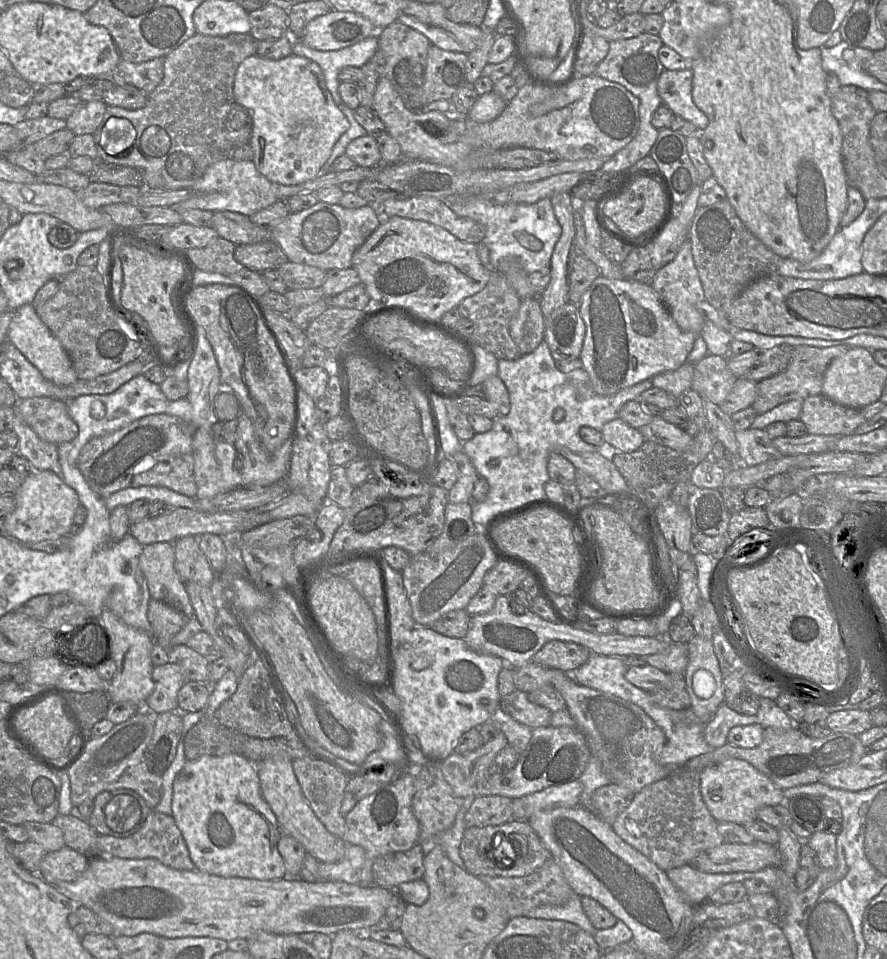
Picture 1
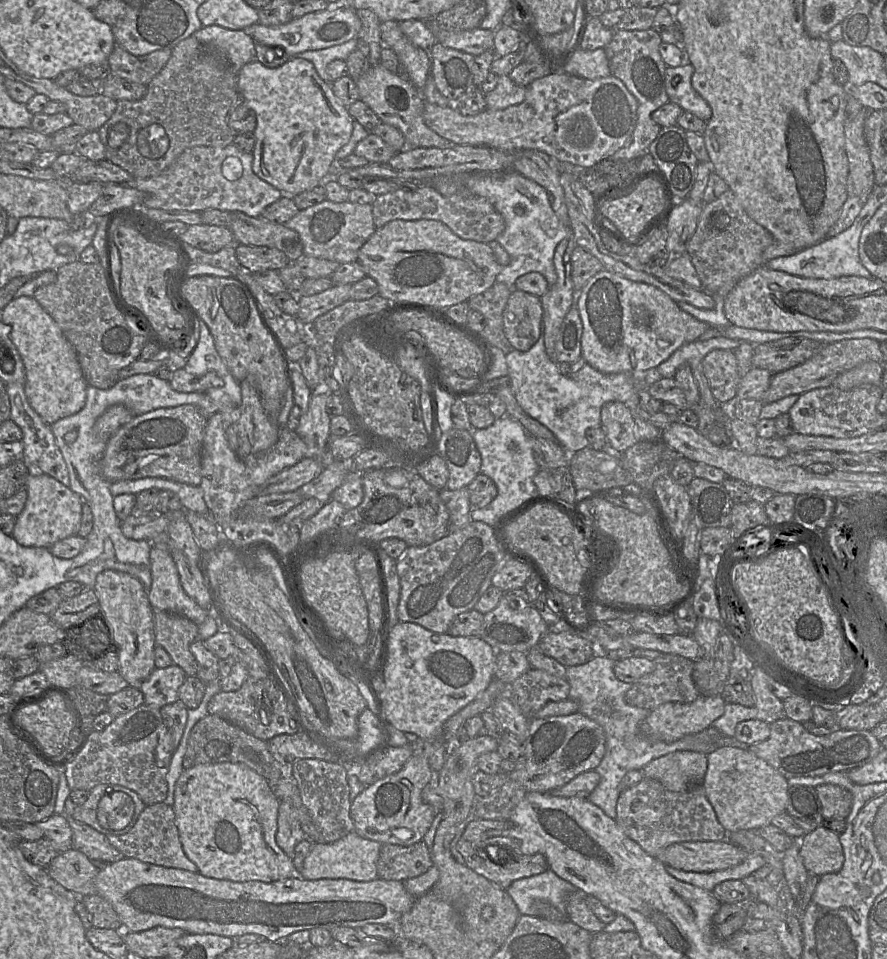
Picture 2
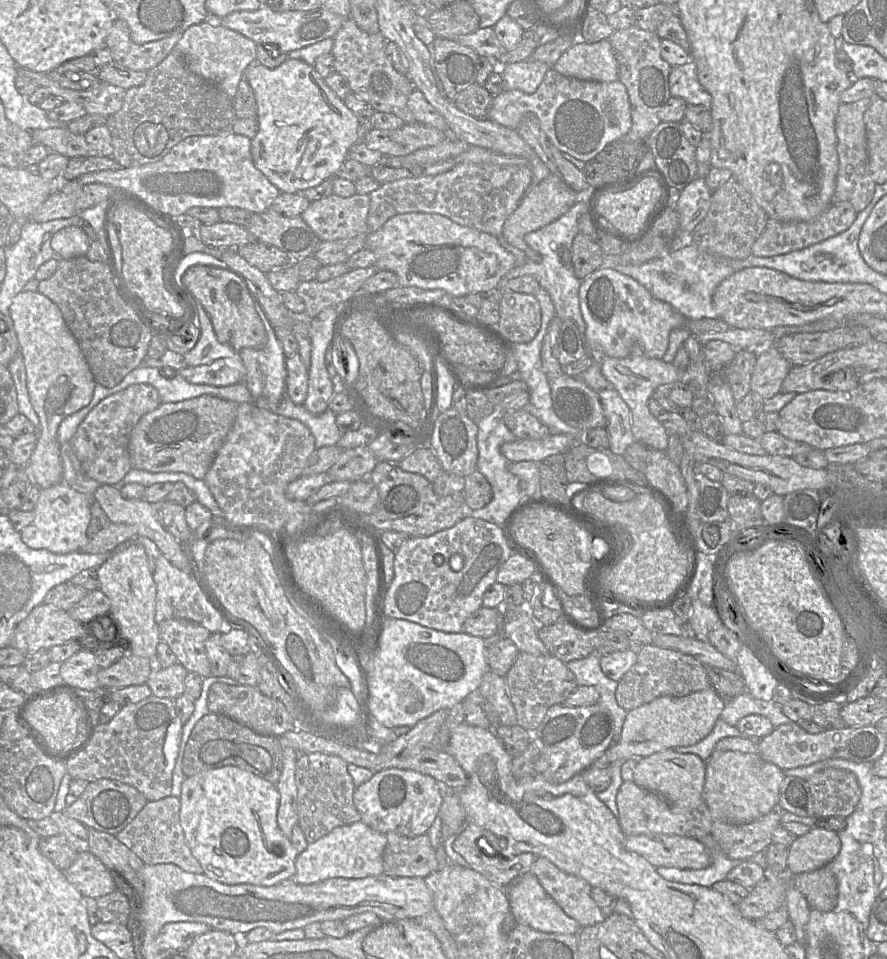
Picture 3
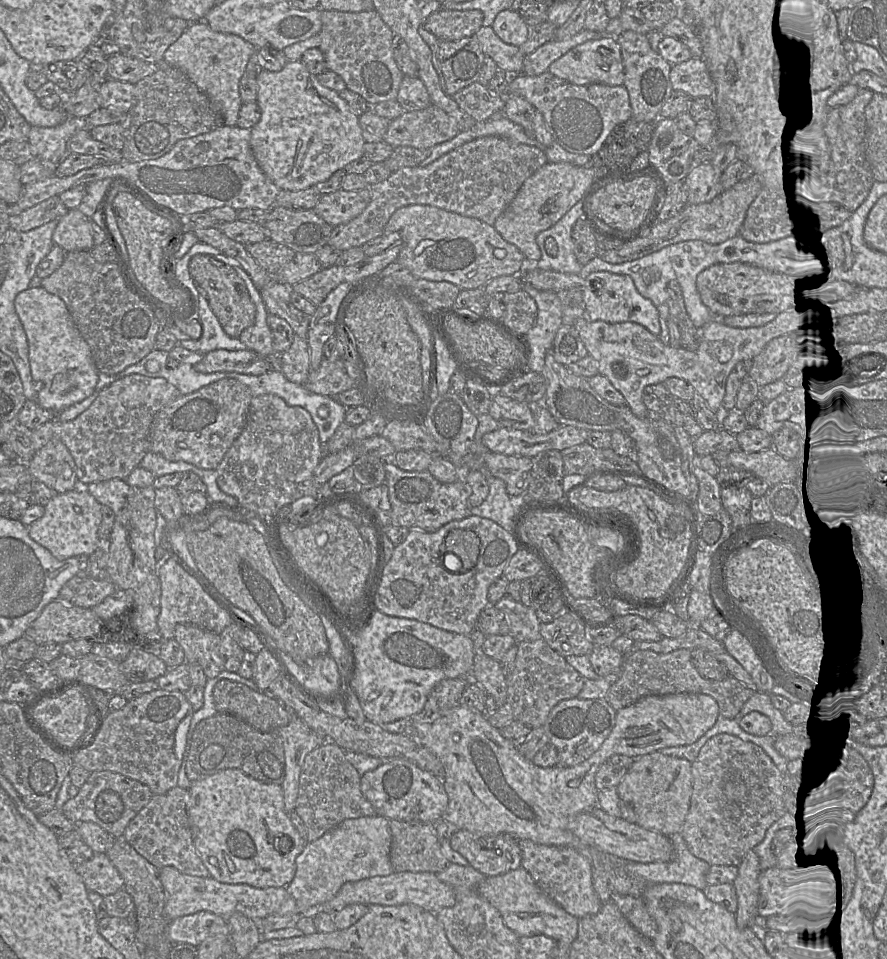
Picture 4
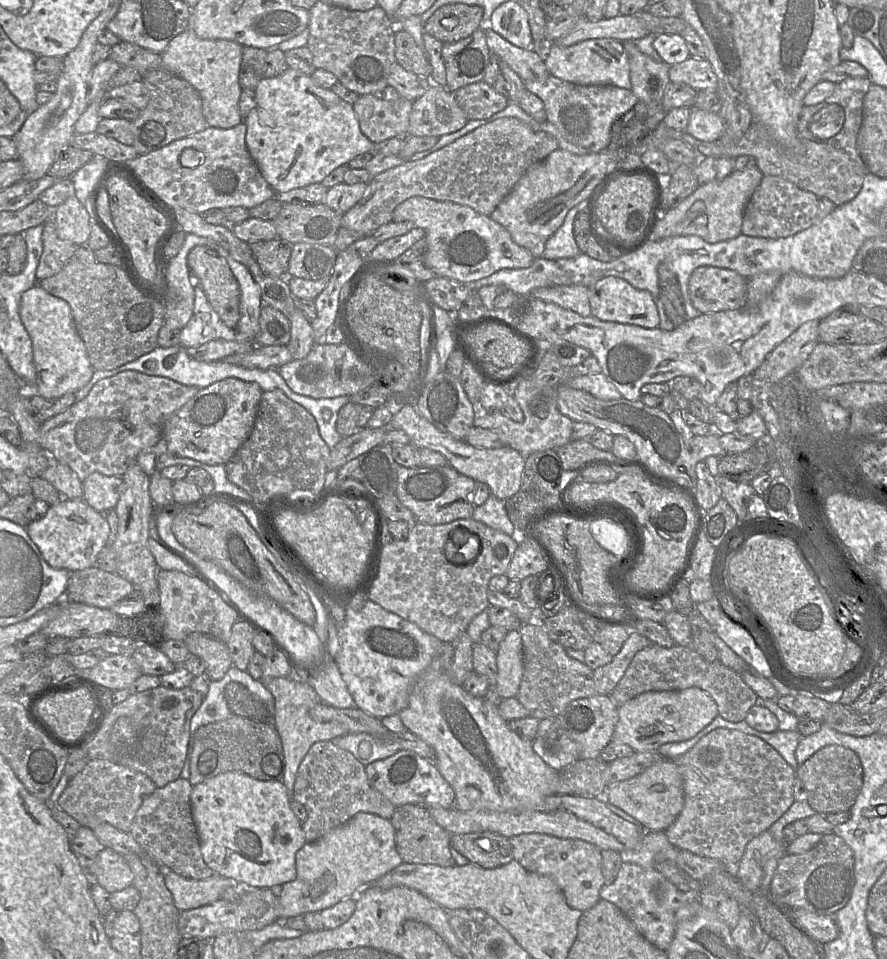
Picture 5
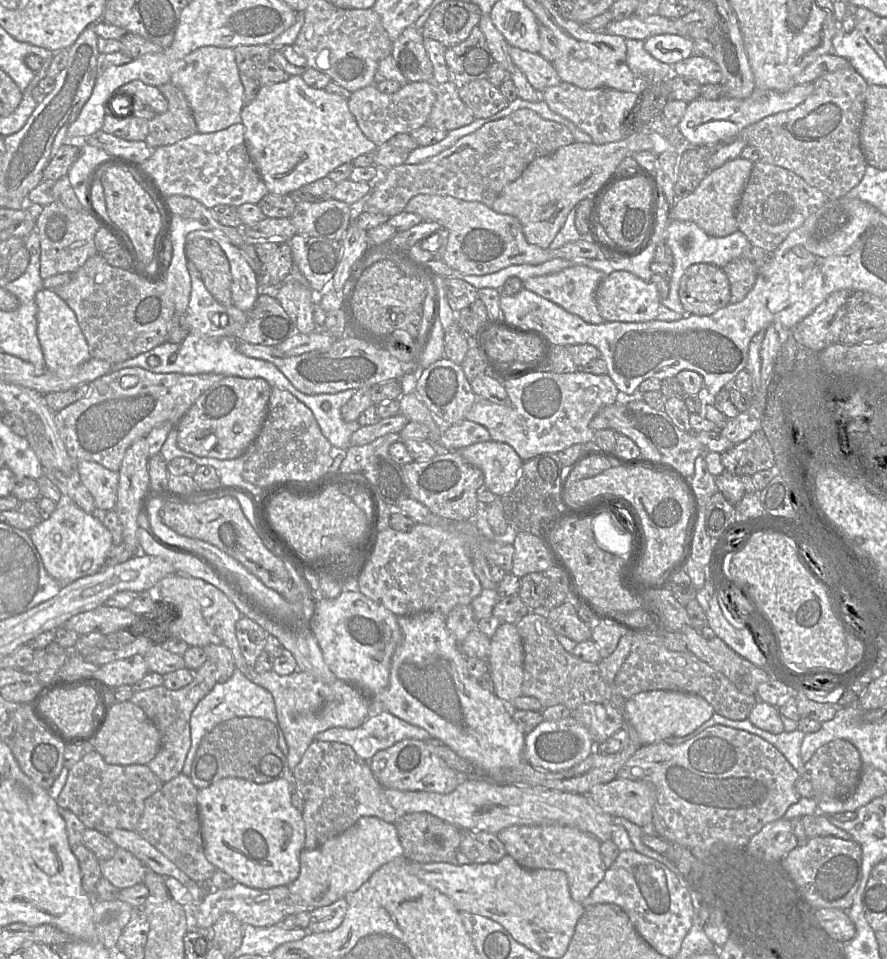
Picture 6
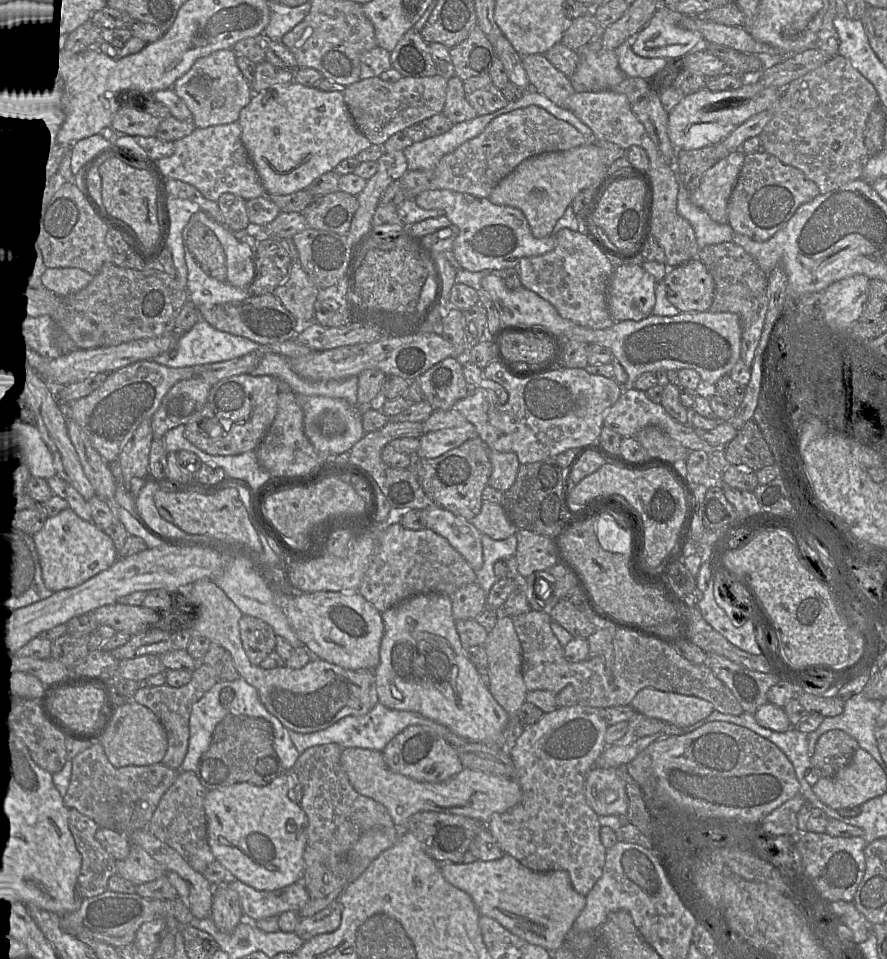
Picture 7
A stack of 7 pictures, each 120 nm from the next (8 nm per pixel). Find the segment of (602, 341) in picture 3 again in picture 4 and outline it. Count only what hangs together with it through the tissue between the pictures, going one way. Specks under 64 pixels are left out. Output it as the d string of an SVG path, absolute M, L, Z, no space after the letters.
M608 271L593 272L586 277L582 291L585 314L589 320L608 323L636 322L643 325L652 334L660 335L658 308L650 299L643 297L638 292L630 276Z

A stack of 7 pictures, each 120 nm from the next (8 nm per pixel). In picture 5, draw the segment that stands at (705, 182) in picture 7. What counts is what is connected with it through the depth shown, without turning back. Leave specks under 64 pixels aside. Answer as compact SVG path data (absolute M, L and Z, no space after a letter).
M754 166L745 170L734 170L721 180L700 184L679 204L662 211L642 245L648 241L680 235L697 235L709 243L727 241L737 237L742 233L745 207L763 176L759 168Z

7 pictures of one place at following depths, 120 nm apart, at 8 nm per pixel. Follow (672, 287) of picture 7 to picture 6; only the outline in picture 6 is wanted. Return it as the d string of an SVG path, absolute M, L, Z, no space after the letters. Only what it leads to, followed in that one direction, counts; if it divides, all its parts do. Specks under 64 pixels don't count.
M709 263L690 265L681 277L678 293L685 313L696 315L713 314L731 298L726 273Z

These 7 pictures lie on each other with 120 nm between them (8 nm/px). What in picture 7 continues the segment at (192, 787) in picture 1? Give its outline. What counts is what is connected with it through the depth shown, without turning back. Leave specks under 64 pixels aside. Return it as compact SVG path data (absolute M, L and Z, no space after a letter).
M284 772L267 786L235 783L209 790L205 797L208 843L215 859L256 890L276 890L304 881L308 817L301 804L290 800L290 788L294 784Z

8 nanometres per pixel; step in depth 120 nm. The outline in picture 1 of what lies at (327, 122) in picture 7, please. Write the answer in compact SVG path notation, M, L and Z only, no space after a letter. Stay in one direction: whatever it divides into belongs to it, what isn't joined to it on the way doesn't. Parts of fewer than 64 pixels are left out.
M257 54L247 57L236 71L234 96L235 102L243 106L253 120L249 143L254 152L254 165L272 183L298 185L318 177L334 145L350 127L347 118L334 103L321 68L306 57L293 54L280 60L270 60Z

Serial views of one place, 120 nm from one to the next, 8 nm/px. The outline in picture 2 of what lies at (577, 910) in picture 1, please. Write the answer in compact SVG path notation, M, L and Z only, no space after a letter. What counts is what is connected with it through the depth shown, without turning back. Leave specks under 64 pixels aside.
M550 868L544 872L515 880L506 889L520 915L536 916L535 900L544 900L563 914L569 896L578 890L570 882L555 874Z

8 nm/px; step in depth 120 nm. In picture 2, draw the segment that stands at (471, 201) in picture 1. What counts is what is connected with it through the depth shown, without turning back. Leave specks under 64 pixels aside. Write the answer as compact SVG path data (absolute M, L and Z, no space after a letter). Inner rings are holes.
M515 170L501 172L463 172L452 175L437 175L429 181L443 196L477 195L486 198L495 210L501 214L505 229L497 236L496 241L510 256L510 262L497 275L496 282L514 288L516 280L529 272L539 272L547 280L549 287L557 281L554 267L554 252L558 243L563 240L570 226L564 225L553 211L547 191L535 181ZM524 206L524 213L517 215L514 207Z

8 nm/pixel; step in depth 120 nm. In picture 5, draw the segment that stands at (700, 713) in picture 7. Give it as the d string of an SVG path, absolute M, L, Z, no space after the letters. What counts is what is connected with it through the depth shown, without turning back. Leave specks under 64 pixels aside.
M698 687L647 691L618 706L618 721L612 741L627 744L635 752L655 751L665 743L685 741L694 737L718 715L716 702Z

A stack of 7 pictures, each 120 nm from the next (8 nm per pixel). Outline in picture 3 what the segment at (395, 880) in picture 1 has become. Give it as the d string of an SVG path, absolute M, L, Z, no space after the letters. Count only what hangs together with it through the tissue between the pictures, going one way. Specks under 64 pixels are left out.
M388 832L383 852L384 874L391 877L426 877L438 869L435 848L427 833L407 837Z

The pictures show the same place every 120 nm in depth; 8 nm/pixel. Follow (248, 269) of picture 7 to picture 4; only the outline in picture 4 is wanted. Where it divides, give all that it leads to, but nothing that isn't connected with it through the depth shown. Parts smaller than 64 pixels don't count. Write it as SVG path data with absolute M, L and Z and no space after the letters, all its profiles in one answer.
M234 265L233 268L244 281L256 308L255 323L245 329L239 339L245 345L246 349L254 351L266 359L275 359L281 354L276 354L273 347L273 335L267 324L269 312L263 302L261 293L240 265Z

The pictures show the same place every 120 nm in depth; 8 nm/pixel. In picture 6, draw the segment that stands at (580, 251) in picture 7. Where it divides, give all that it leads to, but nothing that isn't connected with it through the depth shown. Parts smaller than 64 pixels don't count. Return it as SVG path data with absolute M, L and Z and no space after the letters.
M574 265L559 272L530 277L523 281L523 286L564 308L566 311L576 314L584 321L592 324L600 324L604 319L599 313L595 294L605 275L596 269L585 265Z

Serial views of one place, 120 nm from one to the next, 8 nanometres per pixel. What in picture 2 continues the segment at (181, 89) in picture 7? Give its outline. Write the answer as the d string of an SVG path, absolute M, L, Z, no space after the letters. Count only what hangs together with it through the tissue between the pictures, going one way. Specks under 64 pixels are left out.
M211 25L203 26L191 36L205 47L223 54L235 74L243 65L255 59L255 41L243 30Z

